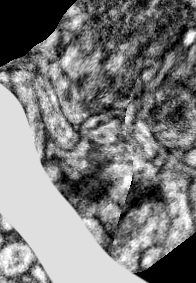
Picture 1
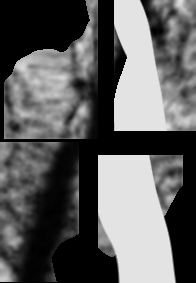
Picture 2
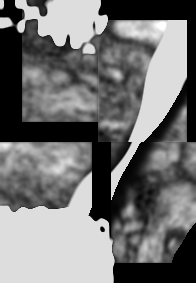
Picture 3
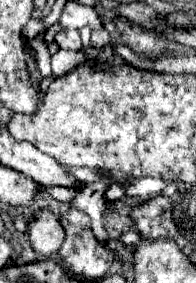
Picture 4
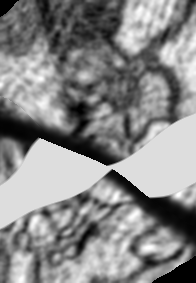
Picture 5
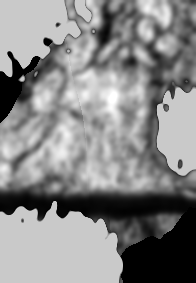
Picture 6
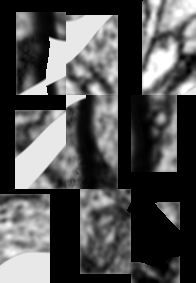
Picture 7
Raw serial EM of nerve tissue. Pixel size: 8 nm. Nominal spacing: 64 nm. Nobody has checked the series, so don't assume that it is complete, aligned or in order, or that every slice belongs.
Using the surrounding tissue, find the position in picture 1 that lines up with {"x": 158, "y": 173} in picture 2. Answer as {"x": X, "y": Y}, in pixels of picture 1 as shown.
{"x": 50, "y": 72}

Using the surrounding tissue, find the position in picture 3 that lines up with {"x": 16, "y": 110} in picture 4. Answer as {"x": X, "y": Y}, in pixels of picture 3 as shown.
{"x": 183, "y": 169}

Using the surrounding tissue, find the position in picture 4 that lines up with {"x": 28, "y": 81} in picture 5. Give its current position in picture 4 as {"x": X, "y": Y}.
{"x": 149, "y": 149}

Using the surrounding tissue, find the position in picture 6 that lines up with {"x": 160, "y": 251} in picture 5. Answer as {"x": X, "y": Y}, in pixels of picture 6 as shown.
{"x": 47, "y": 75}

